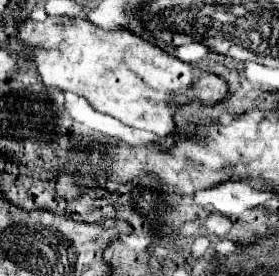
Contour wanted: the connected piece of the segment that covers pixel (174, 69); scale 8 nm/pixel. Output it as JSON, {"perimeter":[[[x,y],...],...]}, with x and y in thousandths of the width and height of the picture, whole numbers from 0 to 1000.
{"perimeter":[[[176,58],[161,80],[97,72],[68,94],[68,138],[90,167],[111,167],[133,254],[168,319],[262,333],[305,355],[348,406],[563,493],[627,478],[634,391],[699,362],[763,384],[821,341],[799,283],[720,261],[470,116],[369,109],[290,65]]]}

